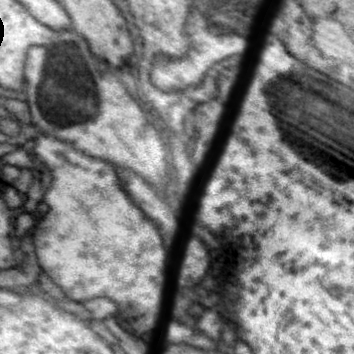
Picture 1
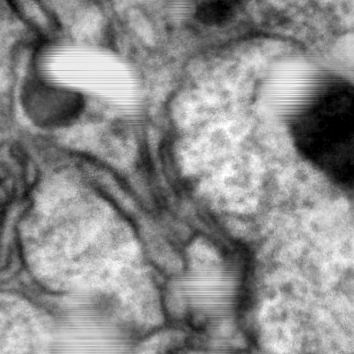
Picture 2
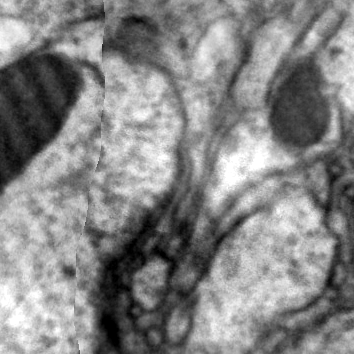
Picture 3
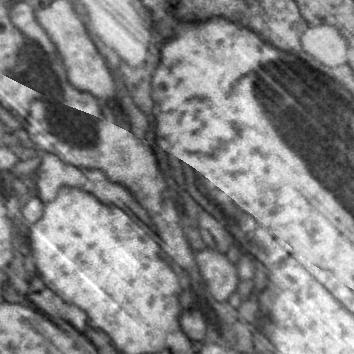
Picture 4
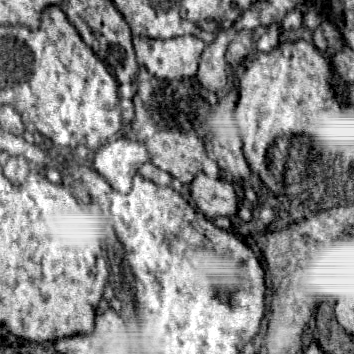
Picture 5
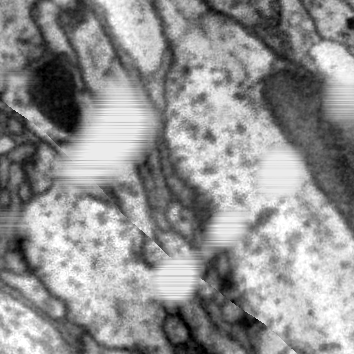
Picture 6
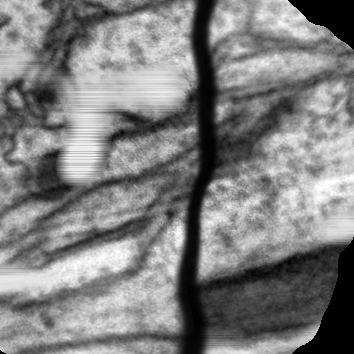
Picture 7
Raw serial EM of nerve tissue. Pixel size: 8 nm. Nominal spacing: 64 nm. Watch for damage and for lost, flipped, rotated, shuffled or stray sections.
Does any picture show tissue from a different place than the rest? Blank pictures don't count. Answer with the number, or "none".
5

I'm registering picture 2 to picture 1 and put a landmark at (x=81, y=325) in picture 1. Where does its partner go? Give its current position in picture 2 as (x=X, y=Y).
(x=56, y=317)

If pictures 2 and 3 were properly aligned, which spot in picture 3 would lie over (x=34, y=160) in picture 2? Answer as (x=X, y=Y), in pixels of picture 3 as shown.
(x=318, y=177)

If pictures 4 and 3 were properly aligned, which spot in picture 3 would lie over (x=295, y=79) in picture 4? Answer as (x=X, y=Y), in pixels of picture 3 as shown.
(x=41, y=72)

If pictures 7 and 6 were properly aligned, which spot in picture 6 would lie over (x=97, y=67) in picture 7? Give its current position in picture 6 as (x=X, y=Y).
(x=50, y=221)

